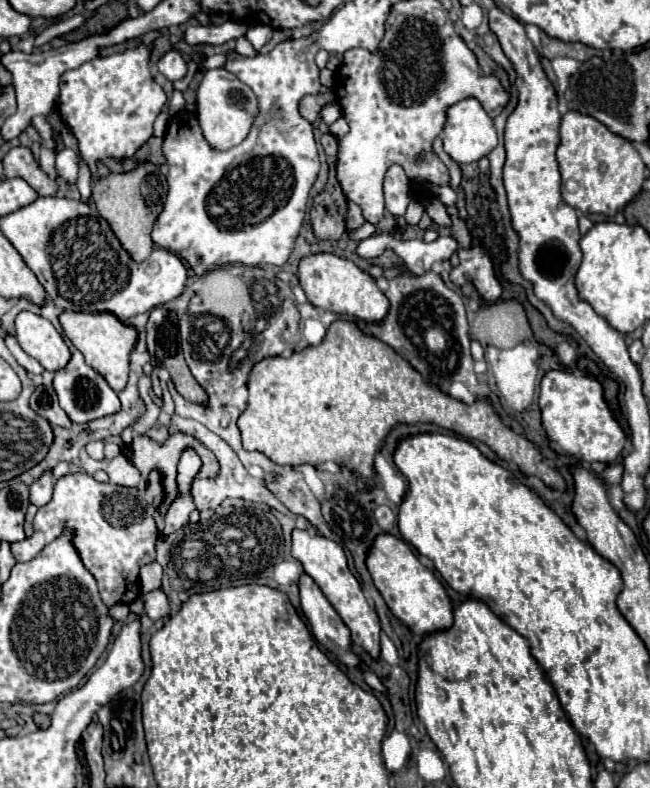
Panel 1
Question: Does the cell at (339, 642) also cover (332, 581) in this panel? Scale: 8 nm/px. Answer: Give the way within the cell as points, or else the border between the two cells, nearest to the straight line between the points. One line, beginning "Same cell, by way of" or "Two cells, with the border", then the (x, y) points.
Two cells, with the border (306, 573), (320, 587), (328, 602), (332, 604), (334, 610), (338, 612), (340, 618), (344, 621), (344, 624), (350, 629), (351, 641), (354, 647)

